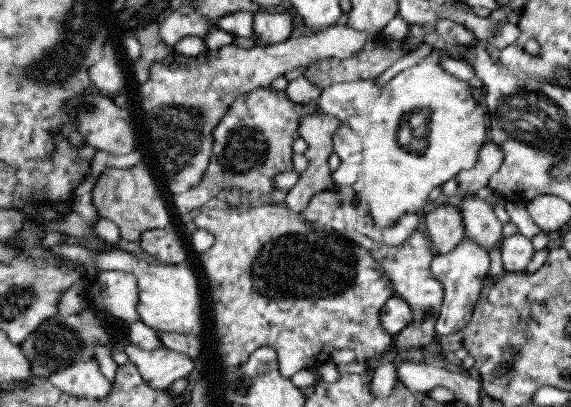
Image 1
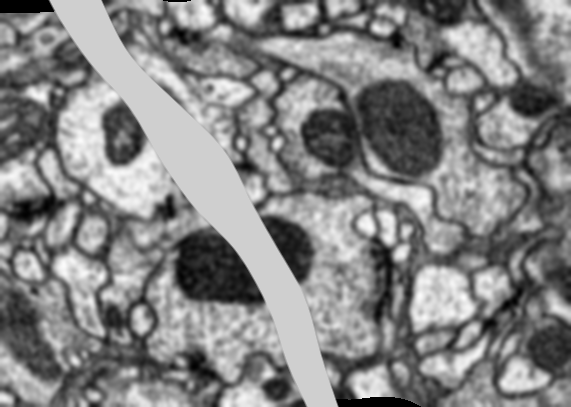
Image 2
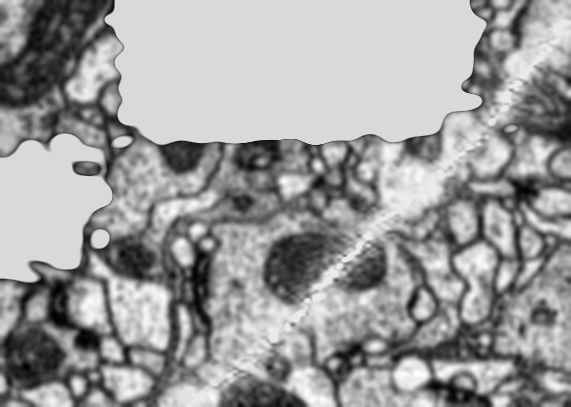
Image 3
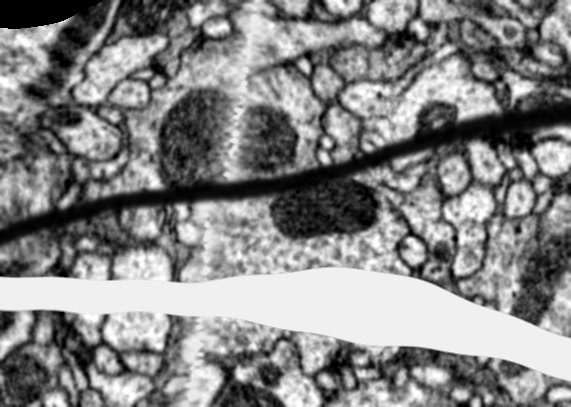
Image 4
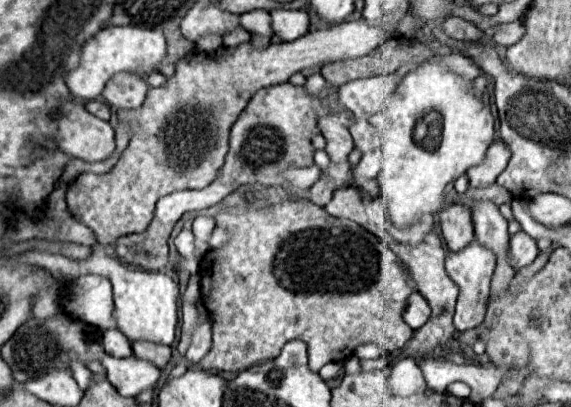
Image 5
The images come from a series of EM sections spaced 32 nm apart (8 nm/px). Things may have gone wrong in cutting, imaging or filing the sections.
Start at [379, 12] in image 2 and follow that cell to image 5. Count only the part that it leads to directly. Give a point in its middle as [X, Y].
[206, 18]

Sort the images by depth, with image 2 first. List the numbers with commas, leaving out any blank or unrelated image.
2, 4, 1, 5, 3

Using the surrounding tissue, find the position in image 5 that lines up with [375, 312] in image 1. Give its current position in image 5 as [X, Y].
[396, 307]

